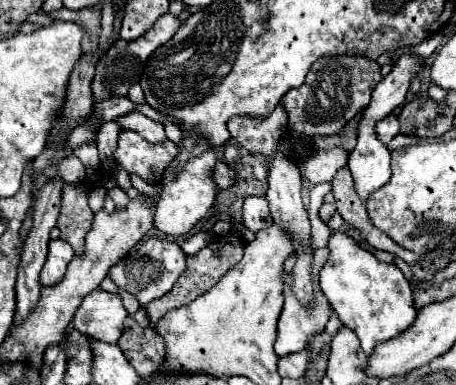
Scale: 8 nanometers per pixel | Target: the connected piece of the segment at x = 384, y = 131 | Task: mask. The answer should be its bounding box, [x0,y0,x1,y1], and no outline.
[377,115,401,145]

